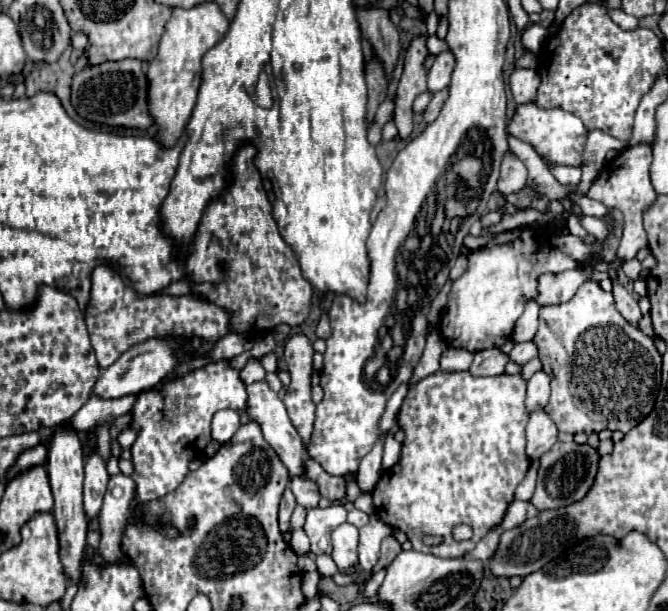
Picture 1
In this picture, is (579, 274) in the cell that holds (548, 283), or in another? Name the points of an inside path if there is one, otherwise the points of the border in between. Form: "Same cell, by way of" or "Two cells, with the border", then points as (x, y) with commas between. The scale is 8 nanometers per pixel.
Same cell, by way of (564, 282)

